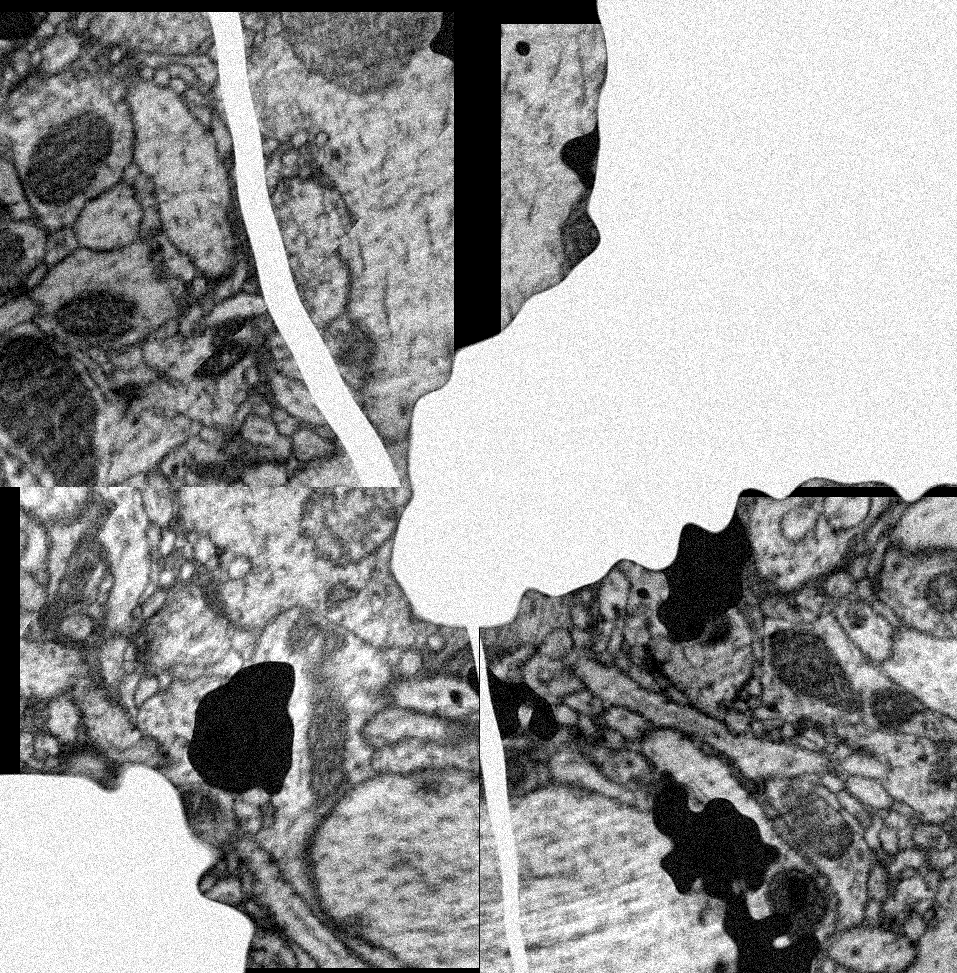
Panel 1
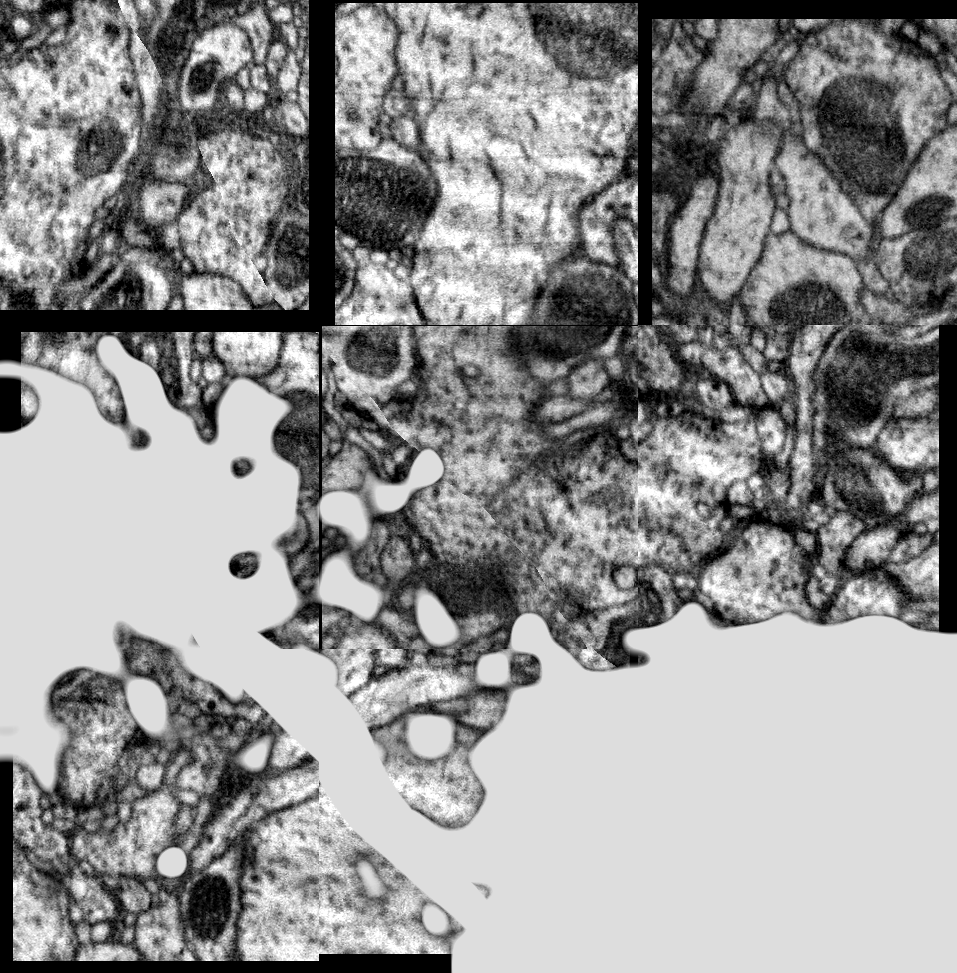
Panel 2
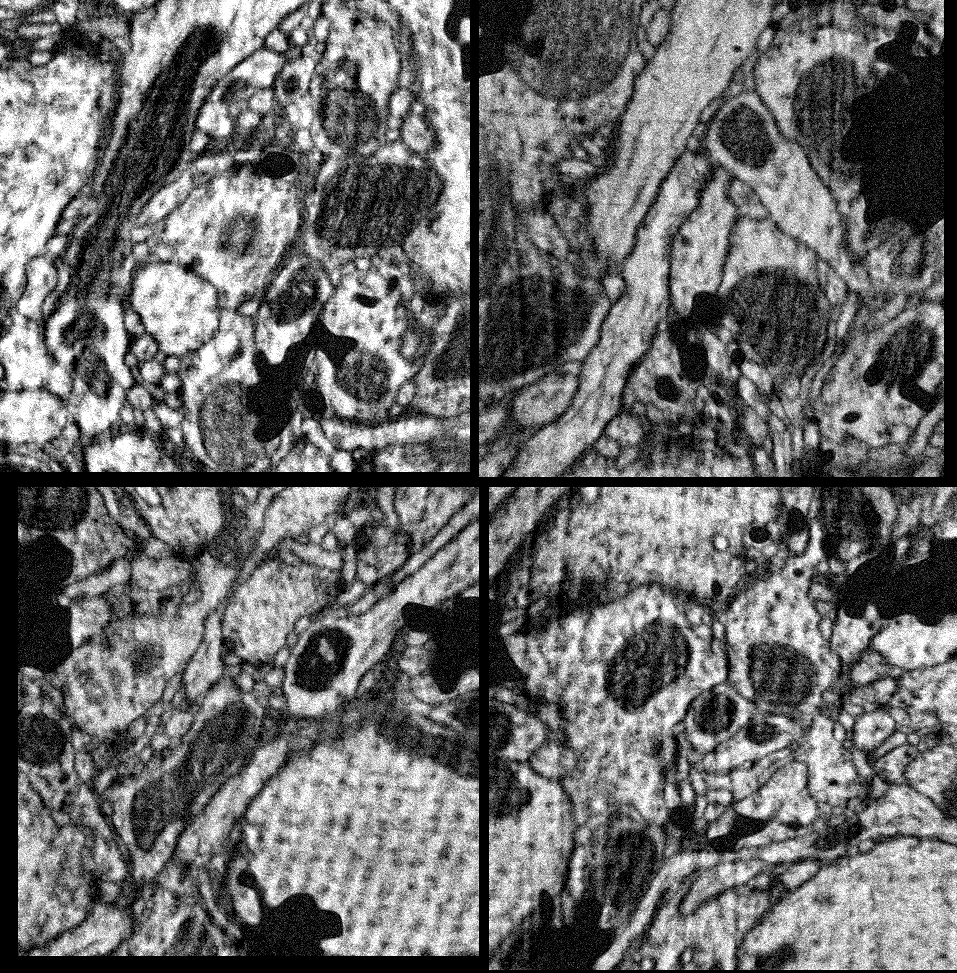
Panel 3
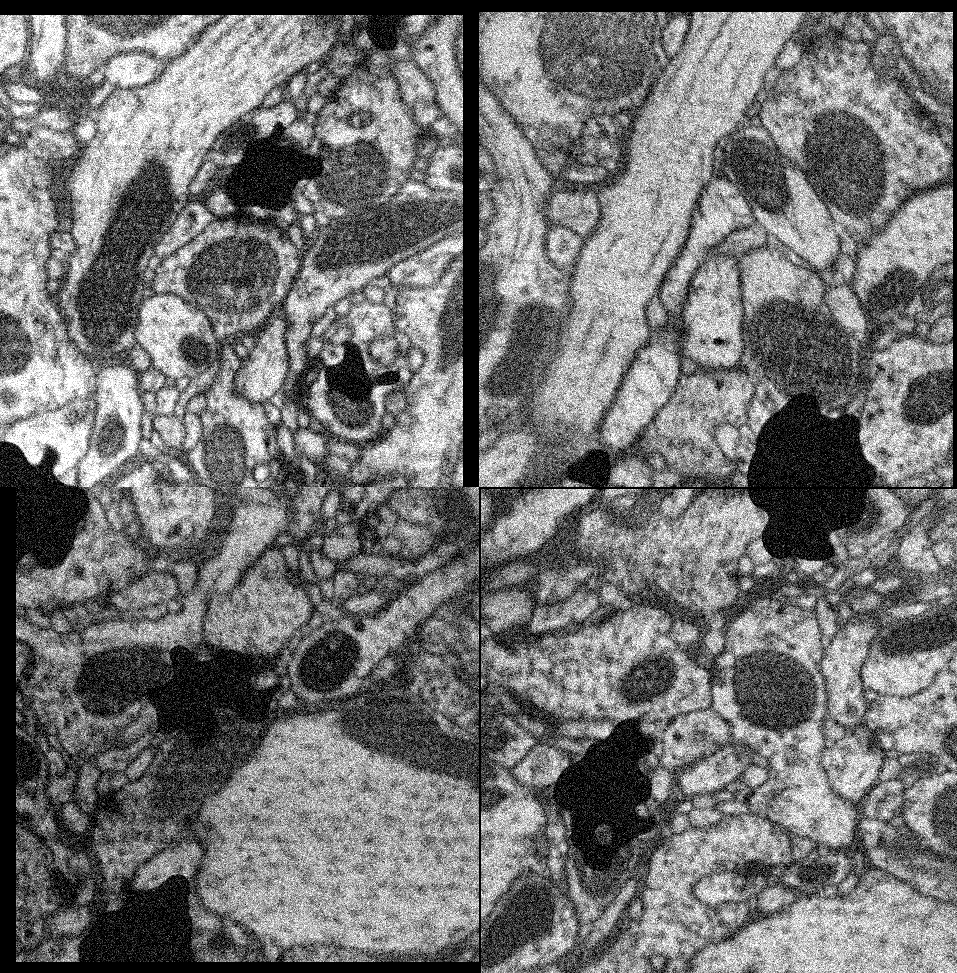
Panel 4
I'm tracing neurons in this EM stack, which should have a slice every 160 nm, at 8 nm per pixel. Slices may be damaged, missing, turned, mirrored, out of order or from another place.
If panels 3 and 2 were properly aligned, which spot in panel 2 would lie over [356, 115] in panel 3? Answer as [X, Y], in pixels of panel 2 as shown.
[369, 118]

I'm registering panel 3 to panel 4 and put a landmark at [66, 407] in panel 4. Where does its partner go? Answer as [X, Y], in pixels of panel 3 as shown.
[53, 378]

